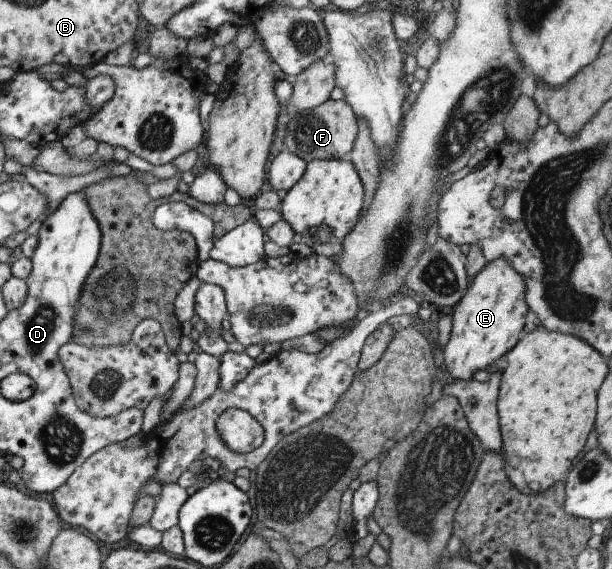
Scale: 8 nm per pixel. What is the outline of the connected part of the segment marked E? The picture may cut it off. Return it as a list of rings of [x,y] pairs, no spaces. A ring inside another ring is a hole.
[[[504,258],[487,262],[466,287],[452,311],[452,326],[442,352],[443,366],[455,380],[470,380],[476,370],[498,363],[521,337],[528,306],[524,300],[524,280]]]

